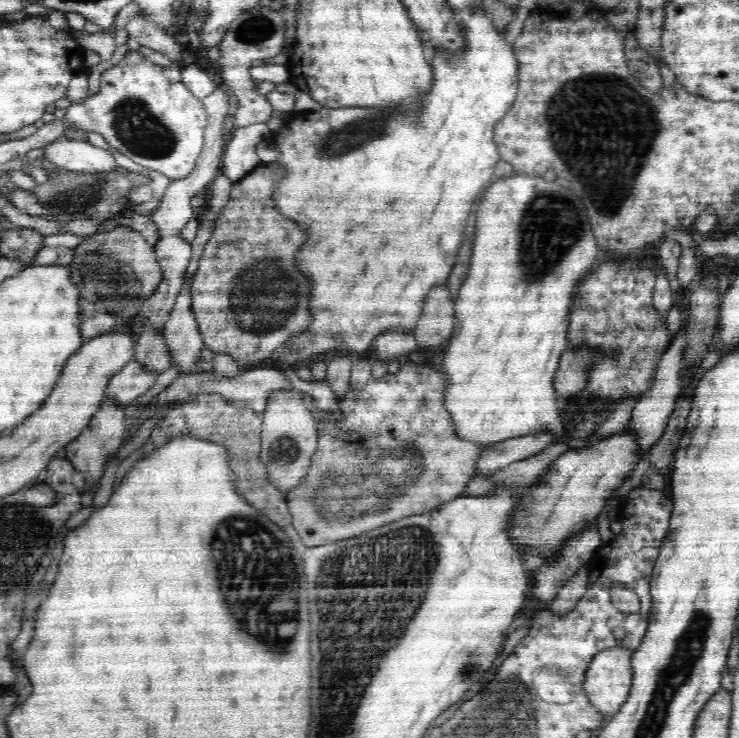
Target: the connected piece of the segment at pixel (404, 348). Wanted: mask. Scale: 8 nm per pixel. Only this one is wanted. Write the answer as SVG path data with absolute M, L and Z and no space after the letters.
M398 328L378 336L372 342L372 348L376 352L376 360L388 364L388 362L404 360L410 352L416 351L418 346L412 332L404 332Z

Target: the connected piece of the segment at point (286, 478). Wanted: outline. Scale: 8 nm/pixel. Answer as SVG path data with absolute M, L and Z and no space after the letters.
M276 390L267 399L267 408L262 412L260 460L269 481L286 497L290 490L300 486L308 474L310 462L318 448L317 422L307 409L307 401L298 390Z

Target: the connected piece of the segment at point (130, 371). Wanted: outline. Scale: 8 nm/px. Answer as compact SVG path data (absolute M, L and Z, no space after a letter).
M129 362L108 381L105 399L114 400L120 406L131 404L148 393L157 376L158 372L146 370L139 362Z

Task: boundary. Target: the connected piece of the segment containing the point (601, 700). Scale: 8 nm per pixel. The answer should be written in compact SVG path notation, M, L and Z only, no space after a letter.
M623 646L602 650L594 655L586 669L583 690L587 694L590 704L607 718L617 713L628 698L632 686L631 656L633 652L634 649Z

